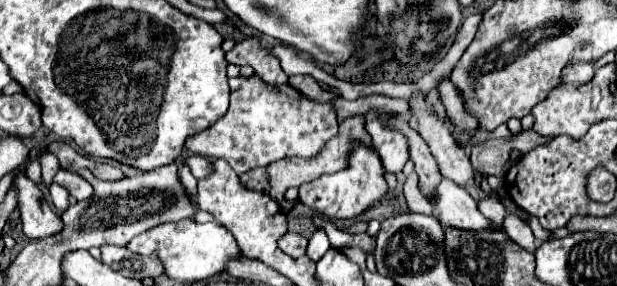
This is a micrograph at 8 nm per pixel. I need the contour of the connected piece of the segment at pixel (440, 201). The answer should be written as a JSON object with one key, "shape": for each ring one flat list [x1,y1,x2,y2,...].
{"shape":[[442,178,436,188,436,194,428,198,432,204,432,216,442,226,454,226,464,230,484,230,494,228,476,208,476,200,456,186,456,182]]}

